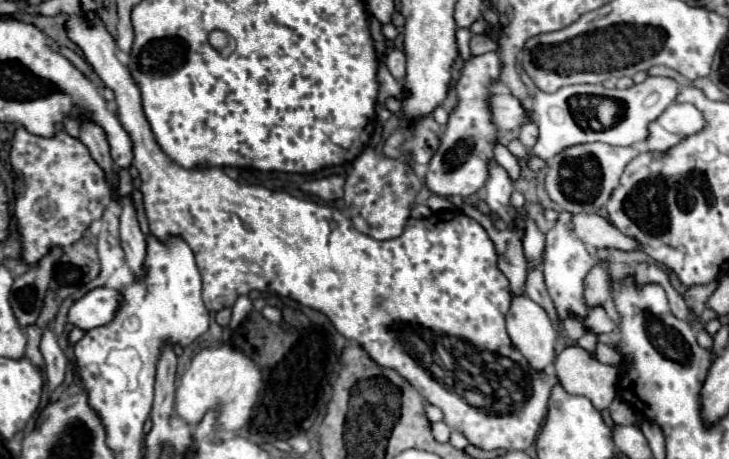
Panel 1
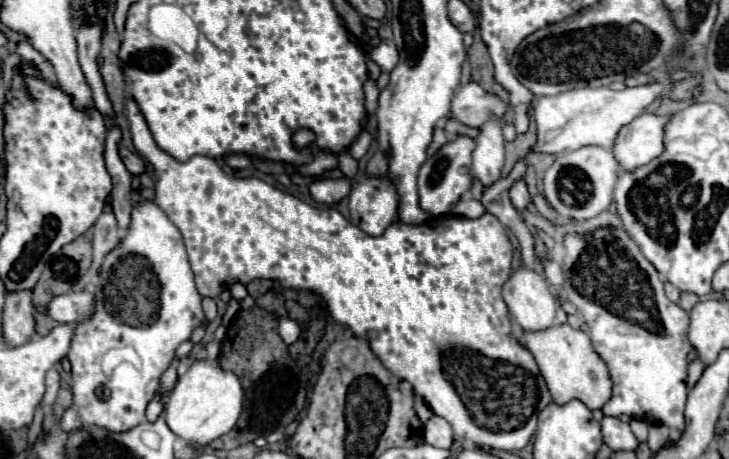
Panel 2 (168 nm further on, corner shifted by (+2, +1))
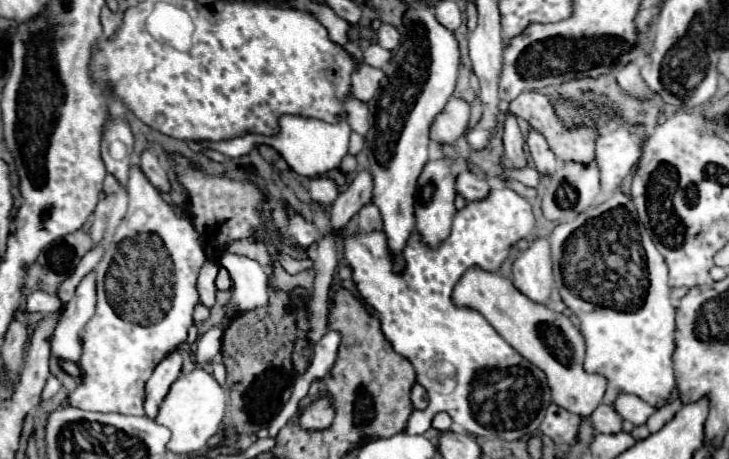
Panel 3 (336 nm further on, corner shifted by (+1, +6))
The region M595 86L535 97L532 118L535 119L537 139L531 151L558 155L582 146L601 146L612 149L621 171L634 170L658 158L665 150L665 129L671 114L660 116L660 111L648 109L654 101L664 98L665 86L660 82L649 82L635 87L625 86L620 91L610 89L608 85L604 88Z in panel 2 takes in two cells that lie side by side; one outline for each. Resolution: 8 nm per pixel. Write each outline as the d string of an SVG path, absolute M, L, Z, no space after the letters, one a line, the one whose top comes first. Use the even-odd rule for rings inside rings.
M660 82L625 86L620 91L610 89L608 85L604 88L594 88L595 86L579 87L553 96L535 97L532 118L535 119L537 139L531 151L558 155L588 145L611 149L623 126L645 114L654 101L665 95L665 86Z
M647 110L618 132L617 142L611 149L620 163L621 171L649 164L665 150L665 129L671 114L660 116L658 113L661 112Z

